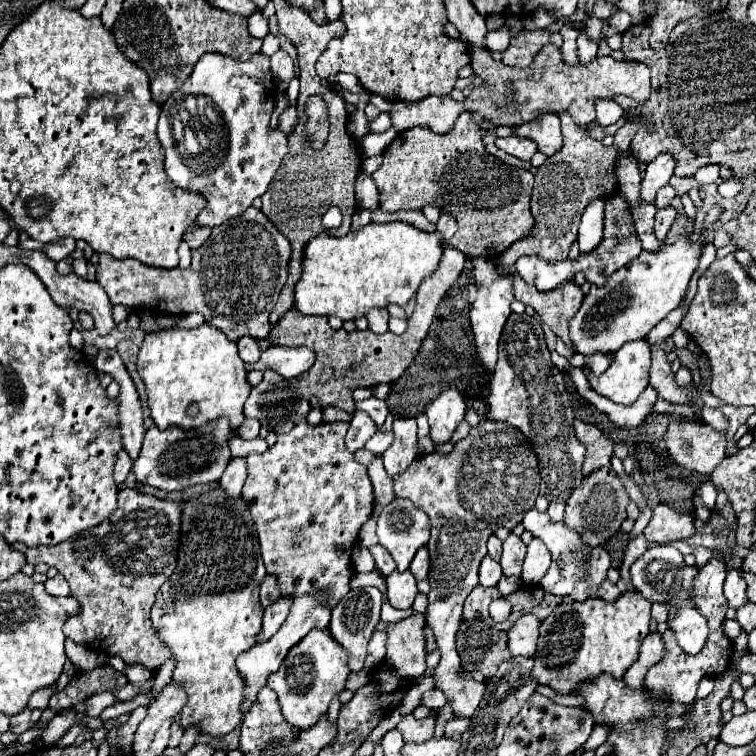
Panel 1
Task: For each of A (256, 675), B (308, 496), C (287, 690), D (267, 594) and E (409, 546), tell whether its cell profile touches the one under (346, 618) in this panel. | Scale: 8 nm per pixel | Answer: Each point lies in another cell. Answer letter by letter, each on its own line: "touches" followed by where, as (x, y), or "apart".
A: touches (329, 618)
B: touches (340, 600)
C: touches (342, 647)
D: apart
E: apart

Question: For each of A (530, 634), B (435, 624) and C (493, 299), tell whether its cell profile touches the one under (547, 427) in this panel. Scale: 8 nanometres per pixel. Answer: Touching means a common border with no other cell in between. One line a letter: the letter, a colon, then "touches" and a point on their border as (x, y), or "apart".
A: apart
B: touches (531, 446)
C: touches (497, 345)

